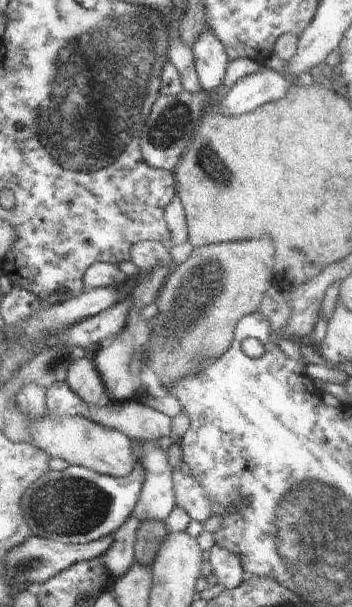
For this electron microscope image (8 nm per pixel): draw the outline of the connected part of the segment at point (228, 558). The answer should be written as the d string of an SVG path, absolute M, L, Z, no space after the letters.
M216 544L212 546L209 552L205 561L208 562L209 567L205 572L212 576L222 587L232 589L247 578L240 555L232 553L228 549L222 549Z

